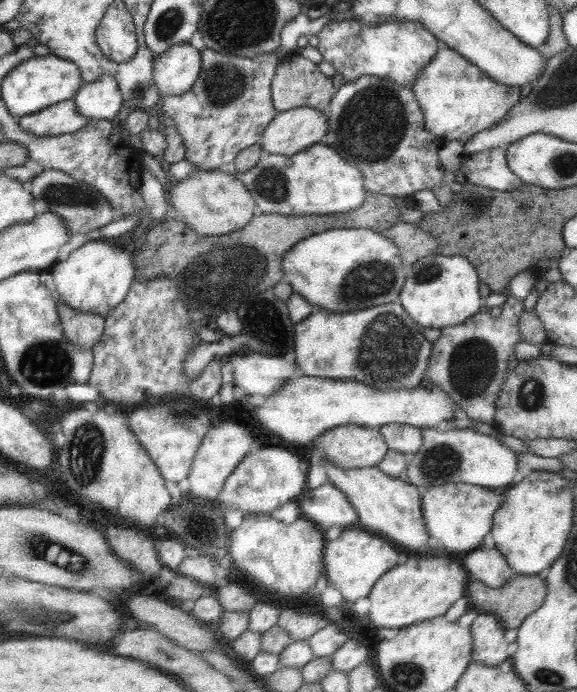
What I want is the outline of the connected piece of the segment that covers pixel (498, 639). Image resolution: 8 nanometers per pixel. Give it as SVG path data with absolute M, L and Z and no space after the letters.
M479 614L469 629L473 640L473 661L497 667L509 657L506 653L508 643L504 639L506 628L494 614Z

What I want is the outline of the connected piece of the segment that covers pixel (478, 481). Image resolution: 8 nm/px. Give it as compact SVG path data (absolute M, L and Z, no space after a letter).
M423 428L421 431L422 444L405 468L407 484L416 486L422 492L432 486L449 483L480 486L496 492L508 490L513 485L518 473L518 457L515 451L510 450L498 438L474 431L474 428L454 428L446 432Z

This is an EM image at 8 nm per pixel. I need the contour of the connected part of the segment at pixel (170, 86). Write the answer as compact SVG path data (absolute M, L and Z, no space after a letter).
M190 43L177 44L156 56L153 85L162 98L180 96L192 88L200 70L201 51Z

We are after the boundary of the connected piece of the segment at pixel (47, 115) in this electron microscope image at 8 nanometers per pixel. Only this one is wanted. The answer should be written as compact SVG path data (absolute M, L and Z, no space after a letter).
M73 99L44 108L19 118L19 126L40 138L73 134L84 129L88 118L82 116Z

